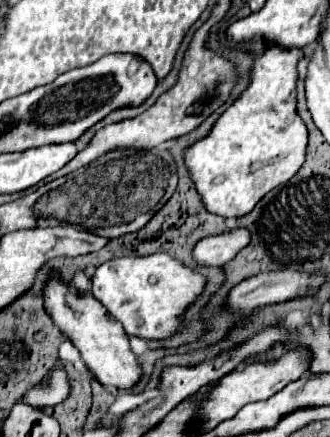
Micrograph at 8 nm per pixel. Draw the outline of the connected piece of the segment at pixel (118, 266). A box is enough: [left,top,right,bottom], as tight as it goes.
[92,253,206,341]

